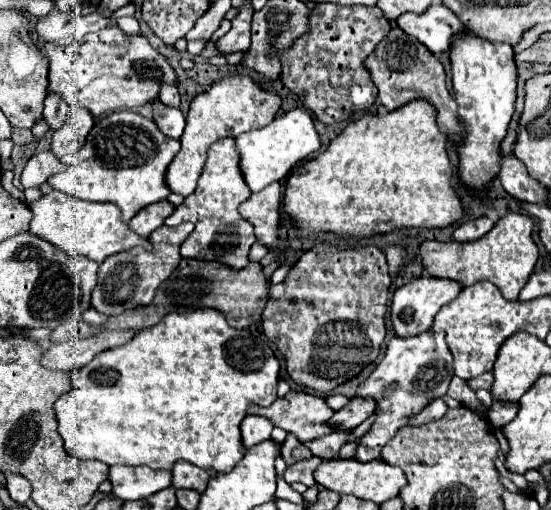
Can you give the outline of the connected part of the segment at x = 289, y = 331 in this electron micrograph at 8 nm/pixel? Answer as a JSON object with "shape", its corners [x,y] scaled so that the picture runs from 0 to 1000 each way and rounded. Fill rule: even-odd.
{"shape":[[[574,478],[552,494],[526,525],[519,549],[490,565],[486,596],[475,612],[475,647],[490,671],[512,690],[526,745],[574,769],[595,773],[621,749],[650,737],[650,729],[679,710],[697,667],[697,616],[708,565],[701,502],[682,482],[653,482],[613,490],[599,478]]]}

